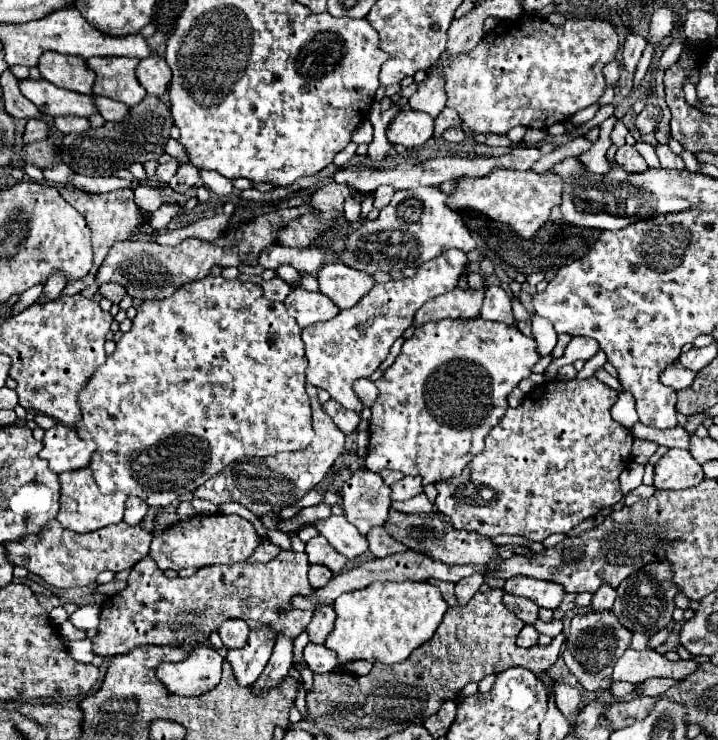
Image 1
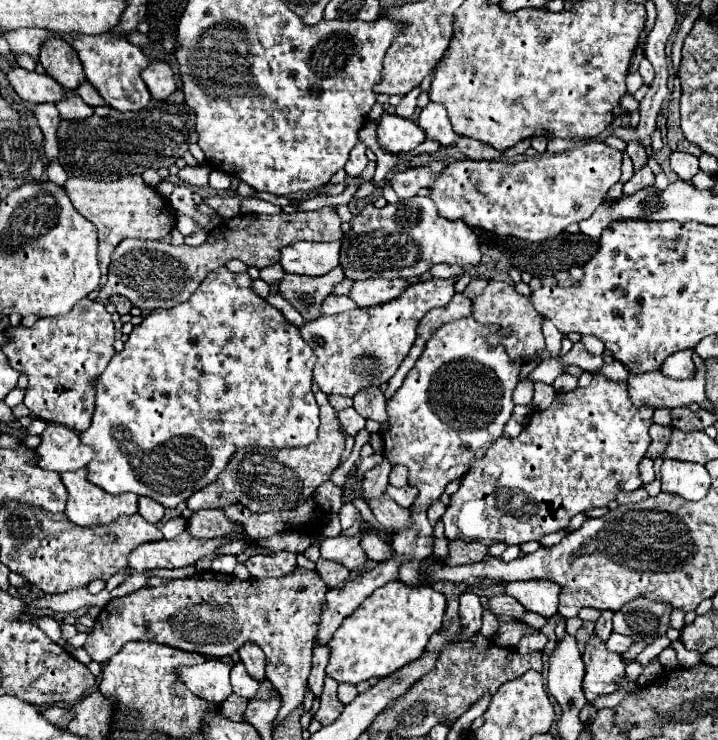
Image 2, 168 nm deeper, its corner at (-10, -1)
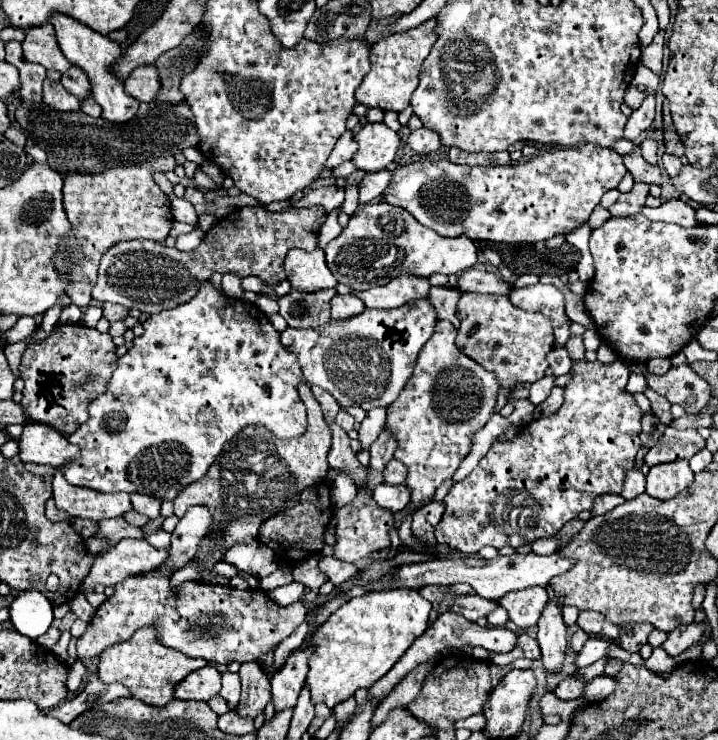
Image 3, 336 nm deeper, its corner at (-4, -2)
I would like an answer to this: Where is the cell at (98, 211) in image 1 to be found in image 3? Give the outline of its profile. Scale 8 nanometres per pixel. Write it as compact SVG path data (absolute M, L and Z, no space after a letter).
M172 154L156 158L154 162L138 162L138 166L118 166L98 174L72 174L64 180L64 208L72 224L68 236L62 240L62 252L54 254L54 266L70 278L66 294L80 308L88 306L90 292L98 276L98 262L102 254L120 240L158 240L164 242L172 228L170 200L154 182L154 172L170 172L176 168Z

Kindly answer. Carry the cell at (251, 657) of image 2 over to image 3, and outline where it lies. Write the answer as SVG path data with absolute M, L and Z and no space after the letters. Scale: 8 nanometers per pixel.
M244 662L238 674L242 682L242 696L240 696L236 712L246 718L256 718L258 714L264 712L266 704L272 698L270 680L256 662Z

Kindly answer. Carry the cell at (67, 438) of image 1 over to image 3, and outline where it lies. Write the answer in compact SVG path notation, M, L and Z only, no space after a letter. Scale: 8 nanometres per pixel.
M30 422L24 426L18 446L20 446L18 456L22 458L22 462L50 464L56 468L70 462L80 450L78 446L70 444L68 438L58 430L38 422Z

